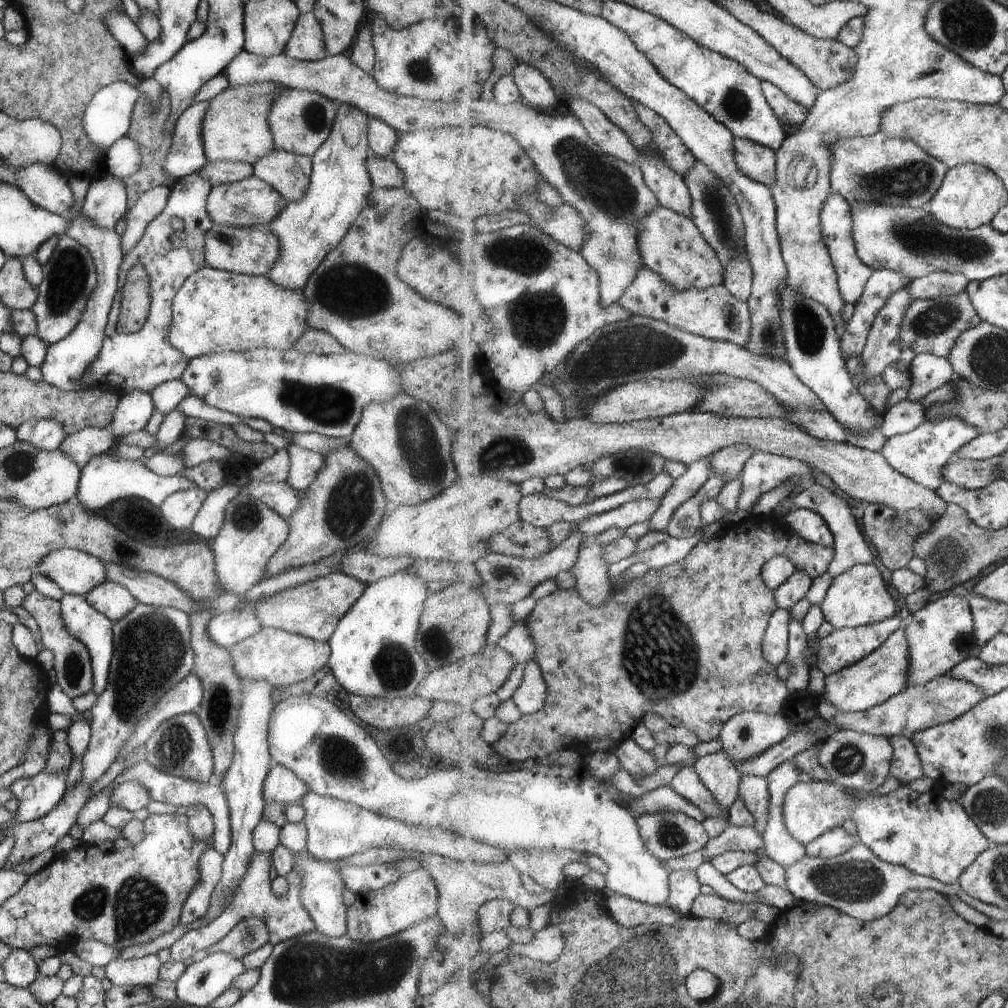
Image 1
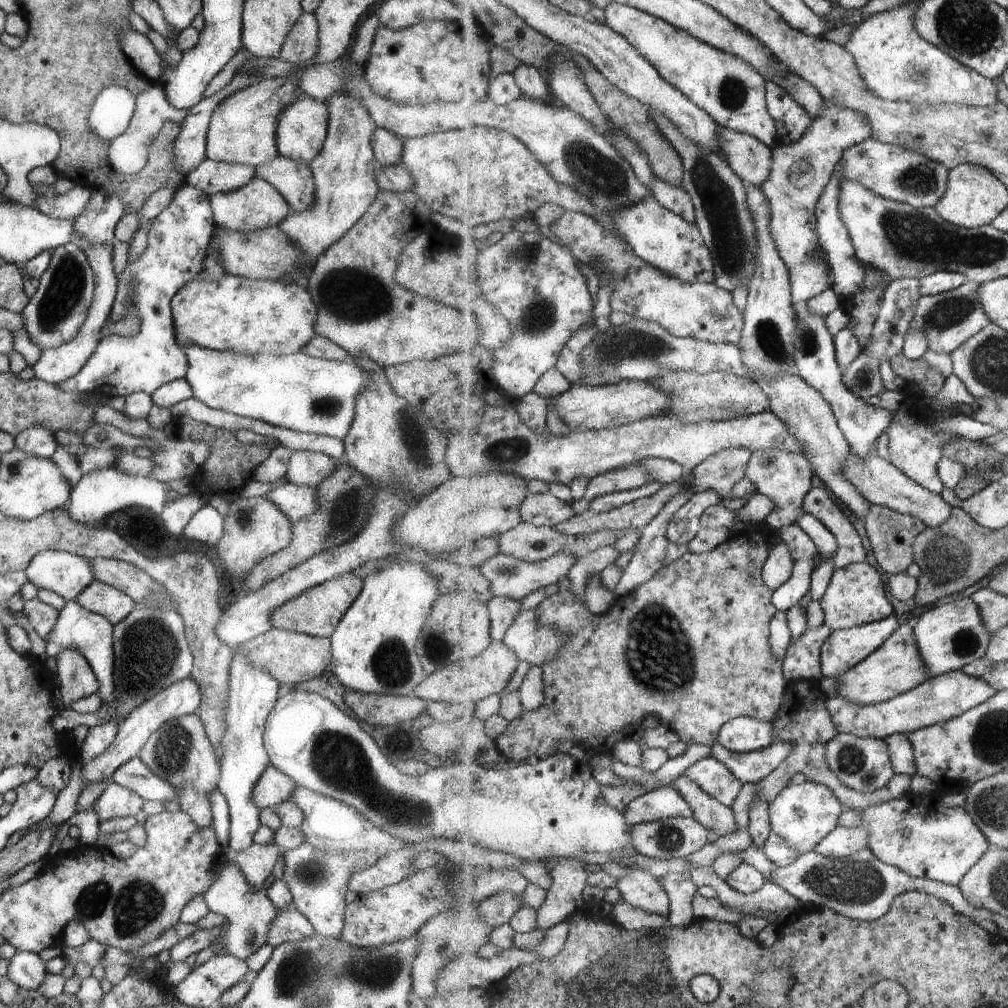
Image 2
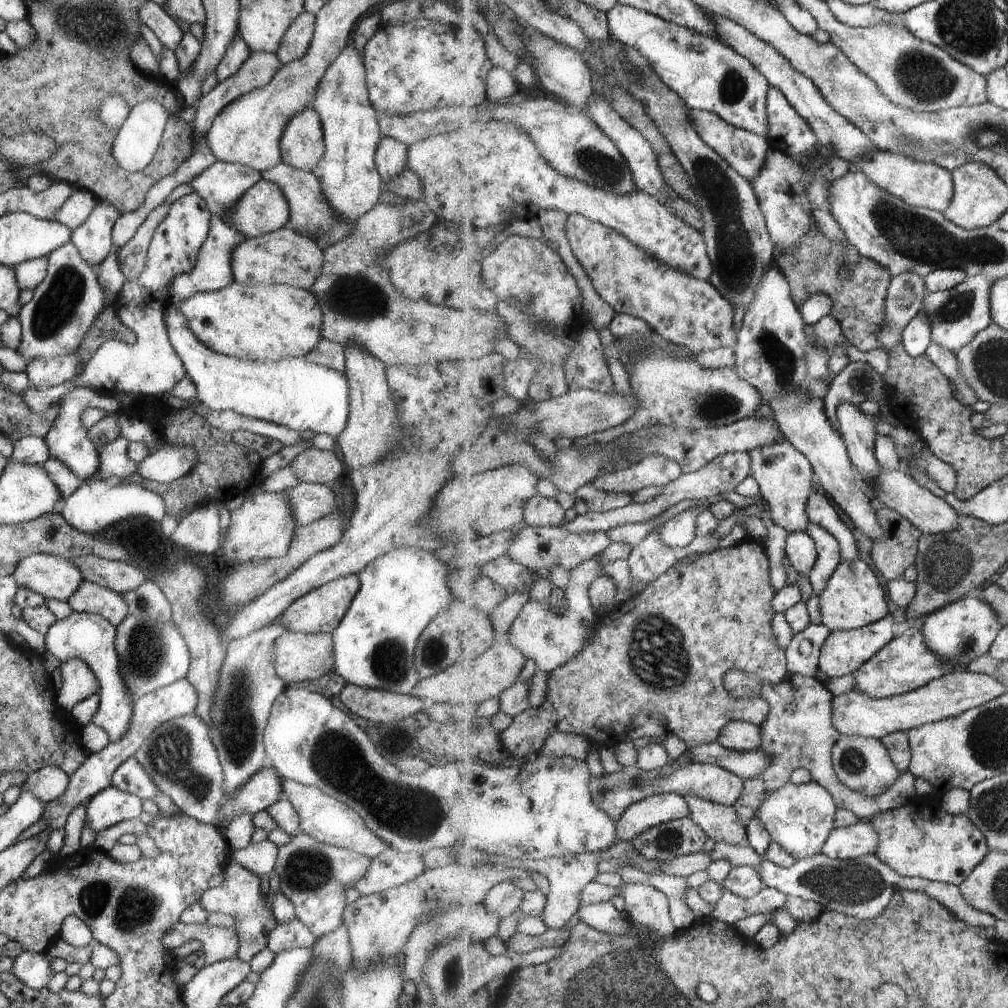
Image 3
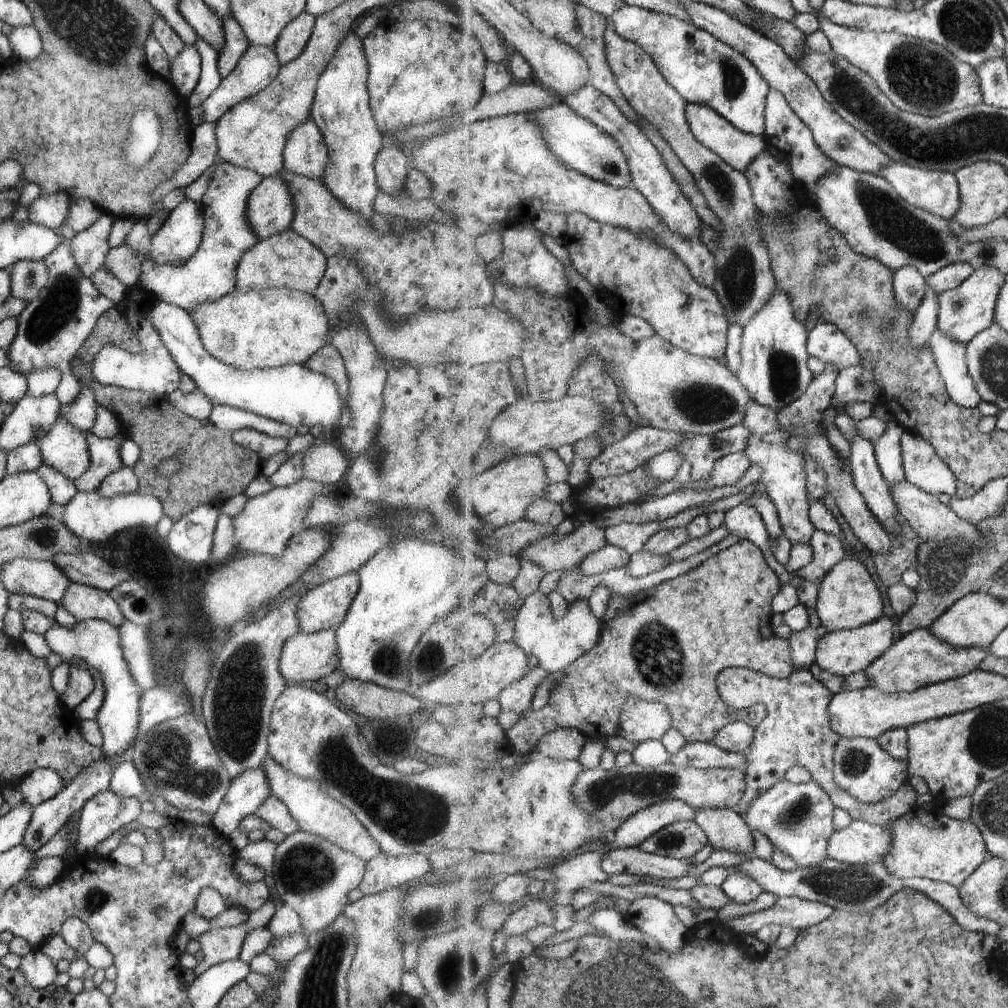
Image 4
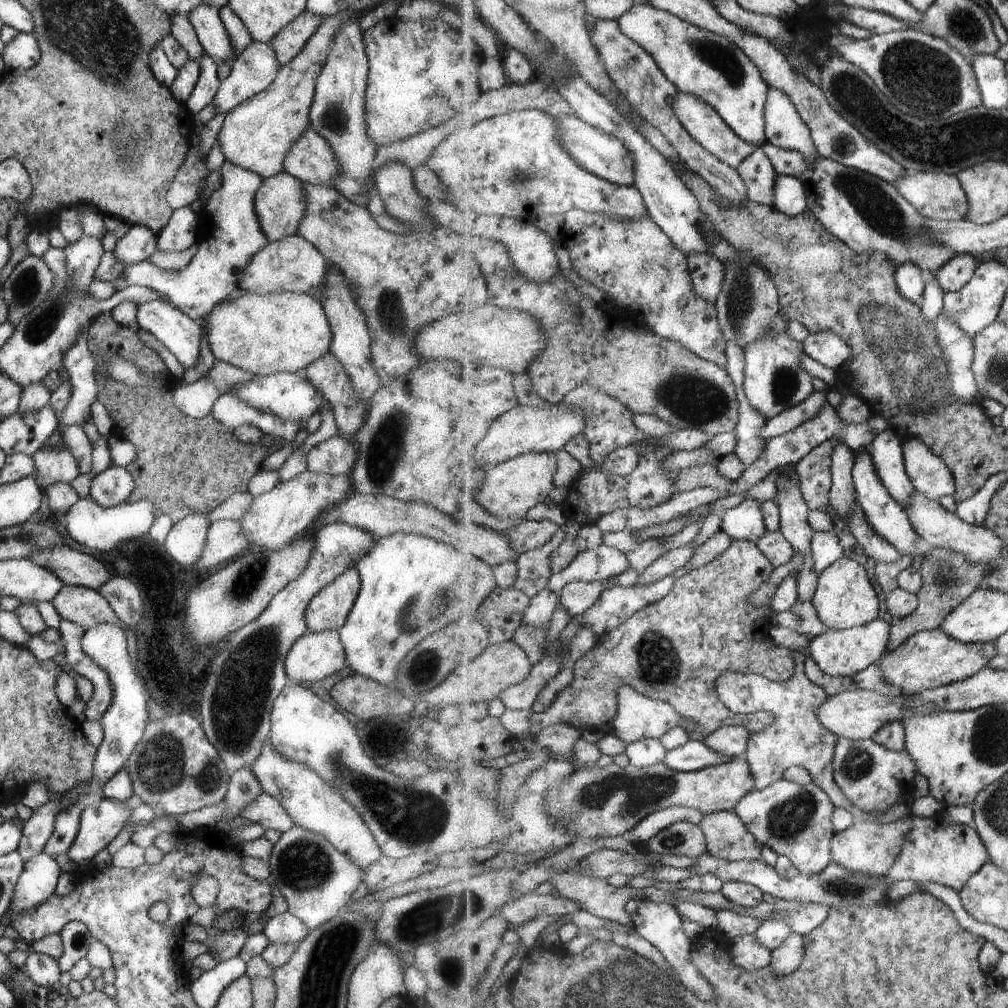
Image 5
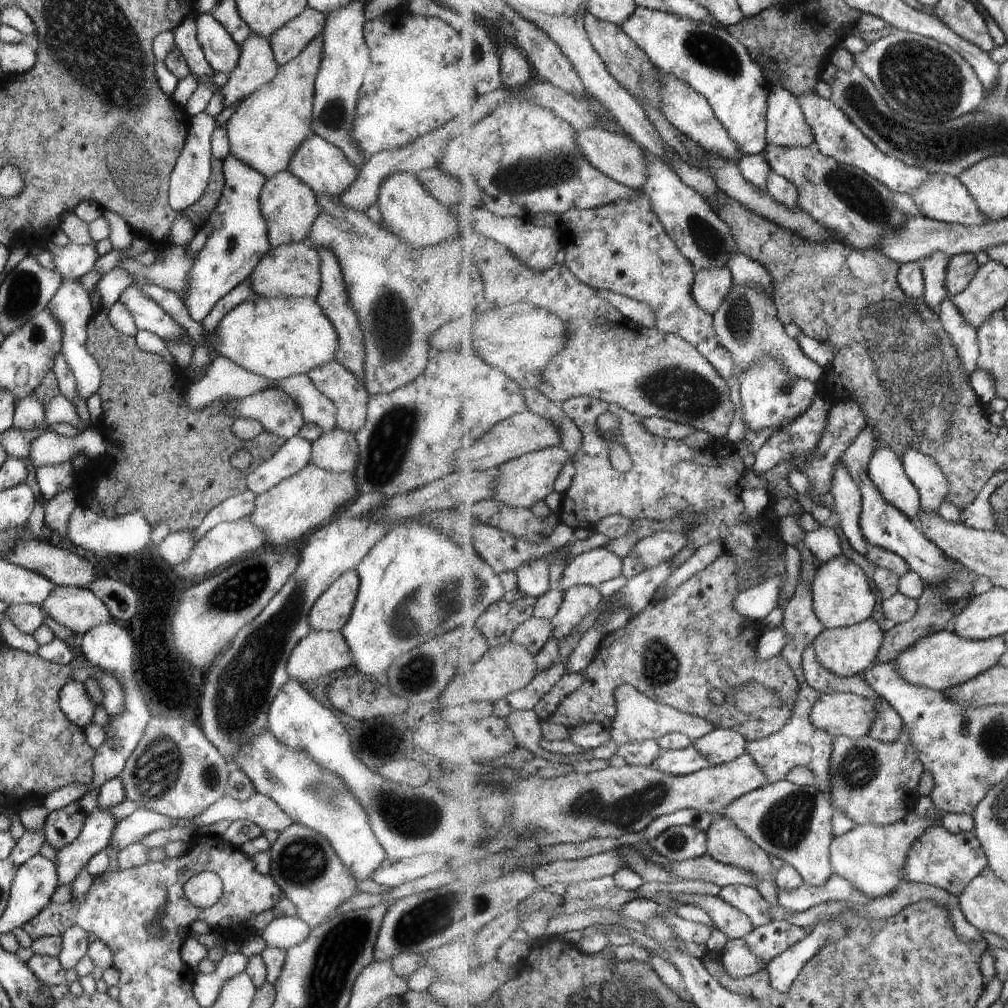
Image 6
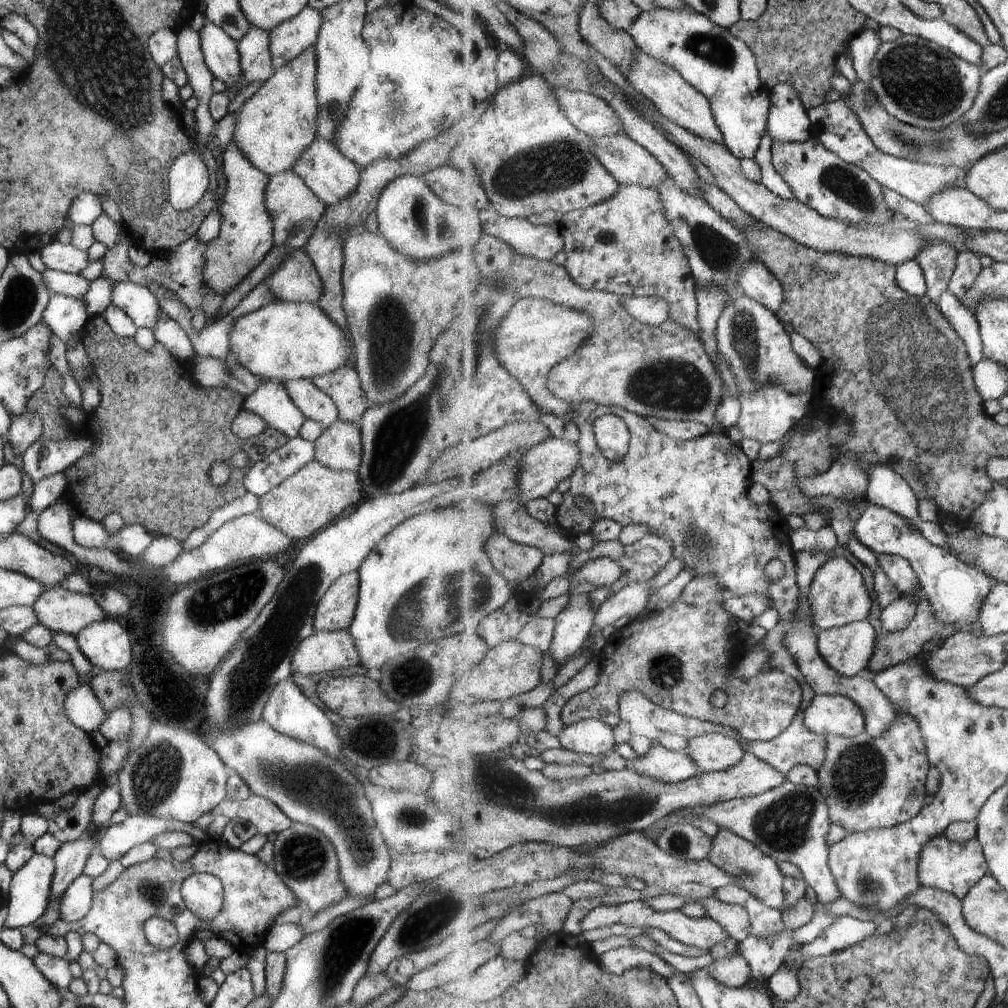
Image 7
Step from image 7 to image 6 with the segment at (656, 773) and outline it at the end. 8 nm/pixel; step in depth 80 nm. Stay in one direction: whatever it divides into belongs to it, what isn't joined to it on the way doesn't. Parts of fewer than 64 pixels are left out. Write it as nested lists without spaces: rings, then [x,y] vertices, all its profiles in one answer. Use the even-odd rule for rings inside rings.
[[[691,745],[686,749],[663,749],[652,766],[671,776],[682,777],[709,768],[712,764],[701,751]]]

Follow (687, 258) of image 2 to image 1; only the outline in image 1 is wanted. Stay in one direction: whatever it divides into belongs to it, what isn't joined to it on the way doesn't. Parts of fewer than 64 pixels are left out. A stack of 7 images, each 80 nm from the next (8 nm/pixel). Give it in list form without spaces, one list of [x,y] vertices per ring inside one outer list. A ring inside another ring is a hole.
[[[660,206],[637,220],[638,249],[643,264],[676,289],[706,289],[724,282],[724,268],[713,247],[705,240],[695,221],[673,209]]]

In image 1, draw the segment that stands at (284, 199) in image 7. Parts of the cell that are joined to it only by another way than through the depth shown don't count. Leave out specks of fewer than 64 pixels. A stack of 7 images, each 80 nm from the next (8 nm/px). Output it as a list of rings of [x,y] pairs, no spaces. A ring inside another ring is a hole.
[[[253,174],[236,183],[225,183],[210,188],[206,198],[206,211],[213,223],[229,227],[268,225],[286,205],[280,194]]]

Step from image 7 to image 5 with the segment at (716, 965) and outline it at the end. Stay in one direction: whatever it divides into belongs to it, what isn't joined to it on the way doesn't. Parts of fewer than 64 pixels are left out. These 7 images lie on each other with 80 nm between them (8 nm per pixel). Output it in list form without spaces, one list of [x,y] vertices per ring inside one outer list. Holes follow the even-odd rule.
[[[751,935],[731,938],[732,959],[745,971],[754,971],[768,967],[772,961],[772,952],[759,944]]]

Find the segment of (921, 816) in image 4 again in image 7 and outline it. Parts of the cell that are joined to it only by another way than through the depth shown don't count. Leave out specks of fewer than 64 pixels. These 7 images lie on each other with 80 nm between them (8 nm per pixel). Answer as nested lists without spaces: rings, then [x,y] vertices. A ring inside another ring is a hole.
[[[944,834],[927,843],[921,853],[918,871],[923,885],[954,894],[959,900],[963,900],[991,872],[984,848],[977,837],[968,843],[957,843],[950,841]]]

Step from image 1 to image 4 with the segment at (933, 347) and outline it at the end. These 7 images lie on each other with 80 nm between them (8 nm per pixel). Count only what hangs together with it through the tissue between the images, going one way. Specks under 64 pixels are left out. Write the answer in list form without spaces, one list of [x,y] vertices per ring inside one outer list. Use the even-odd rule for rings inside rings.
[[[993,265],[975,271],[960,287],[938,294],[940,315],[938,327],[952,339],[970,343],[980,332],[996,322],[996,306],[1001,289],[1006,283],[1006,274],[1000,273]]]

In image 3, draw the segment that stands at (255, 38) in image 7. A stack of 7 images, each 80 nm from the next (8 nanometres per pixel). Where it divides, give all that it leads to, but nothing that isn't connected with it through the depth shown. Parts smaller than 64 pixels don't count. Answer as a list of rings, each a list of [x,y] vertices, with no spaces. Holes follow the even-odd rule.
[[[250,51],[248,57],[231,76],[218,82],[207,94],[199,96],[196,100],[194,104],[196,113],[191,122],[192,136],[190,139],[192,142],[198,141],[201,135],[205,135],[206,130],[211,126],[212,120],[226,104],[229,104],[229,102],[235,100],[238,96],[250,92],[250,90],[261,88],[264,84],[267,84],[281,65],[274,53]]]

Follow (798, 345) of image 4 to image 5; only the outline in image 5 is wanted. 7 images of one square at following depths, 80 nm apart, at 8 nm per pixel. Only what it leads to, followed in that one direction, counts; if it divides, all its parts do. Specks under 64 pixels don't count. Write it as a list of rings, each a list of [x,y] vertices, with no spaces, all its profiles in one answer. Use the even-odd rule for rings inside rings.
[[[779,312],[762,337],[745,348],[744,389],[751,406],[767,419],[805,402],[817,390],[817,381],[803,367],[803,344],[787,334],[788,319]]]

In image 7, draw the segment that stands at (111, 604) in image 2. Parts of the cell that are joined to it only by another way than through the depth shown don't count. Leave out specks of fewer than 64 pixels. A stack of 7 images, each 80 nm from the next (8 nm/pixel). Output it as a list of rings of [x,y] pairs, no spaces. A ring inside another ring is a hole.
[[[61,587],[44,588],[30,607],[36,614],[37,623],[46,626],[53,633],[65,633],[68,635],[76,635],[89,623],[100,621],[107,617],[104,610],[91,595],[74,593]]]

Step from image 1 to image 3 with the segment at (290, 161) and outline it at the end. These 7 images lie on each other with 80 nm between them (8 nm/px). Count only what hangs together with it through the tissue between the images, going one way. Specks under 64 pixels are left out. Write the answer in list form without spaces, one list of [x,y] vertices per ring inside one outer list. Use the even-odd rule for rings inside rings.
[[[279,162],[270,169],[260,173],[261,178],[275,183],[286,198],[289,214],[288,221],[284,226],[294,230],[296,233],[303,235],[308,233],[309,237],[313,236],[320,249],[334,245],[353,230],[354,223],[336,219],[327,199],[322,195],[320,184],[312,172],[306,173],[283,162]]]

